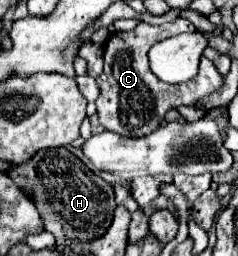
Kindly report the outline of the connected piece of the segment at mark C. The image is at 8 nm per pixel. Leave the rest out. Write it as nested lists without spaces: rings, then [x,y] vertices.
[[[176,18],[170,24],[162,24],[162,26],[140,24],[130,32],[114,32],[110,36],[110,40],[104,46],[104,72],[96,78],[100,88],[100,96],[96,100],[98,118],[106,130],[130,138],[146,136],[160,126],[164,114],[170,108],[192,106],[198,98],[208,96],[222,86],[222,76],[218,74],[214,64],[204,56],[200,59],[198,74],[184,84],[166,84],[150,72],[146,54],[158,40],[176,36],[180,32],[194,32],[194,30],[196,28],[190,20]]]

